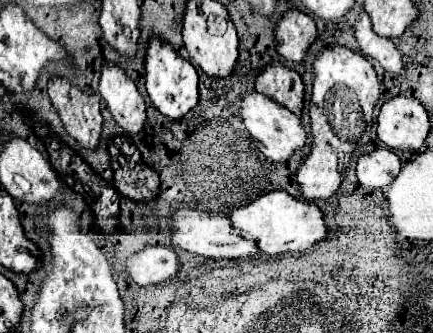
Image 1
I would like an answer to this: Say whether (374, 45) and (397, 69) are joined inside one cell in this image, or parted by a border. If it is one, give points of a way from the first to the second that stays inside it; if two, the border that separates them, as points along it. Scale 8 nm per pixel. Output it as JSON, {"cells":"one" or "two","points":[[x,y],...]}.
{"cells":"one","points":[[394,61]]}

